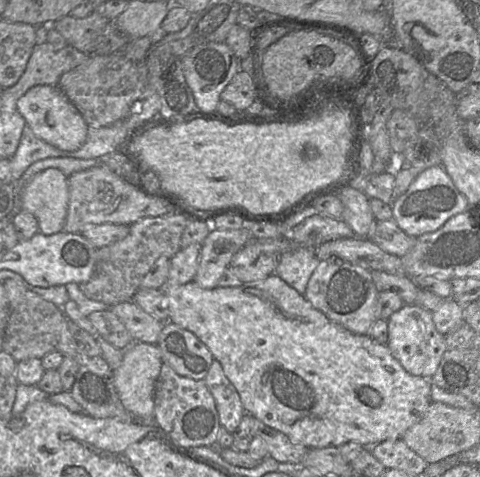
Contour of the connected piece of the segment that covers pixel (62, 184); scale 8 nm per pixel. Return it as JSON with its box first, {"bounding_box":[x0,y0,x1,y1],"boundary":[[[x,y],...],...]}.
{"bounding_box":[21,168,69,235],"boundary":[[[48,168],[36,174],[21,191],[23,210],[35,216],[38,221],[39,232],[44,235],[63,231],[69,204],[67,179],[58,168]]]}

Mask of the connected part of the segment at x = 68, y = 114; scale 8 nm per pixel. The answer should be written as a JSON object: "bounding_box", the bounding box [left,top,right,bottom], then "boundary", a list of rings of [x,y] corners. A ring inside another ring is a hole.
{"bounding_box":[17,86,88,151],"boundary":[[[57,86],[31,87],[18,100],[17,107],[33,133],[46,143],[65,151],[75,151],[85,143],[88,125],[78,109]]]}

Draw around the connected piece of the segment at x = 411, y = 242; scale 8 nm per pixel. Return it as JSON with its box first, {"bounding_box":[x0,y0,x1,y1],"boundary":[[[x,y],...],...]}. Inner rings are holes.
{"bounding_box":[368,219,416,257],"boundary":[[[394,219],[375,220],[368,237],[382,250],[392,255],[403,257],[416,244],[416,238],[406,234]]]}

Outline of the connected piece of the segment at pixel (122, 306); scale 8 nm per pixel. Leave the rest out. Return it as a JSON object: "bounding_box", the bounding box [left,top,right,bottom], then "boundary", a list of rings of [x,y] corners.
{"bounding_box":[109,300,164,344],"boundary":[[[132,300],[109,307],[125,325],[135,342],[157,344],[164,323],[146,313]]]}

